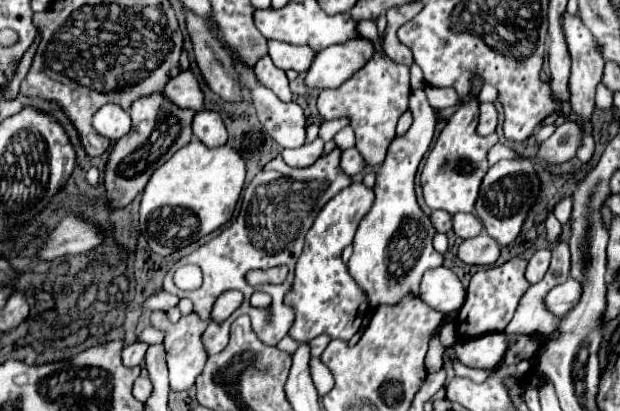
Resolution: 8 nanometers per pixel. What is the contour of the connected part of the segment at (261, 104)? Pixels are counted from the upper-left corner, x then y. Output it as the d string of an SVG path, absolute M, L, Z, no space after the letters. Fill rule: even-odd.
M236 64L242 84L248 84L254 96L254 108L258 120L266 128L266 132L282 146L282 148L298 148L306 138L306 116L304 110L296 102L282 102L274 96L274 92L266 92L262 84L254 80L254 70L244 64Z

